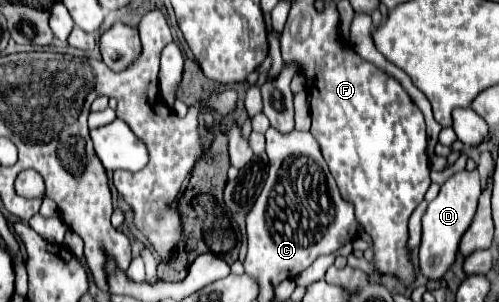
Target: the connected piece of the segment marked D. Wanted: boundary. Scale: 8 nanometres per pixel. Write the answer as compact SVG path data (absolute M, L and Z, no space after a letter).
M458 171L450 175L440 187L438 197L428 203L428 209L422 217L422 245L420 245L420 271L428 279L440 279L456 259L458 243L464 231L470 227L476 213L476 203L480 197L480 177L478 171Z

